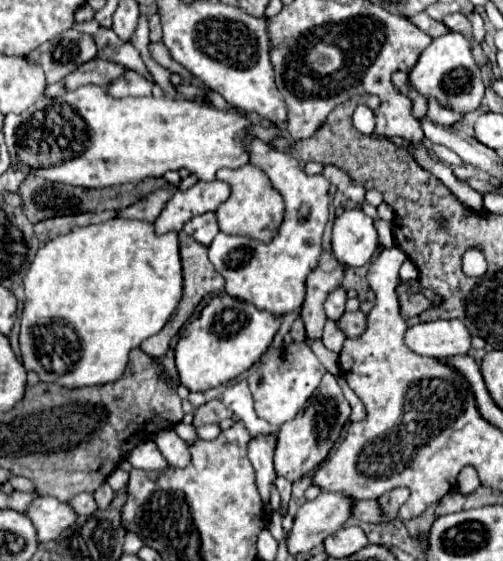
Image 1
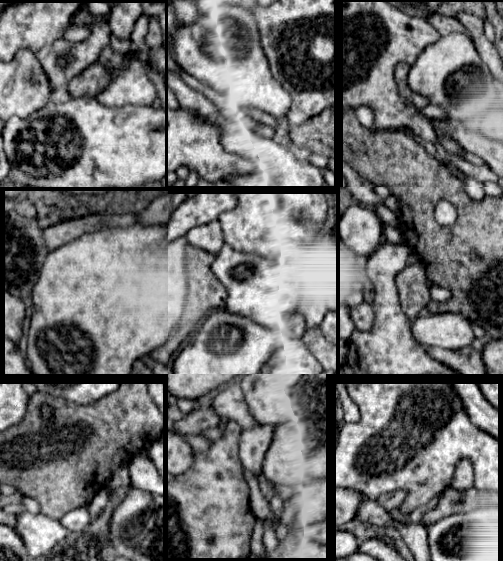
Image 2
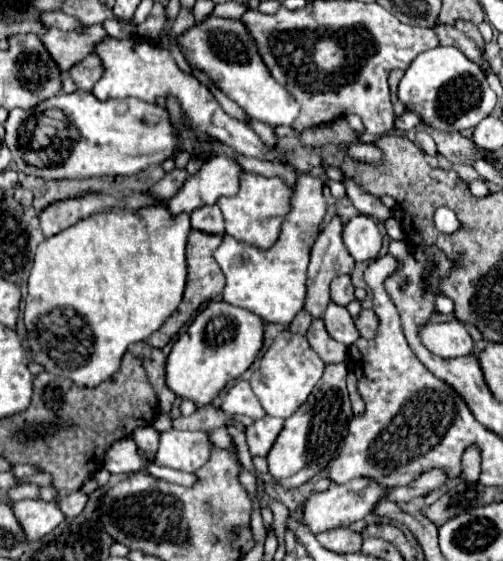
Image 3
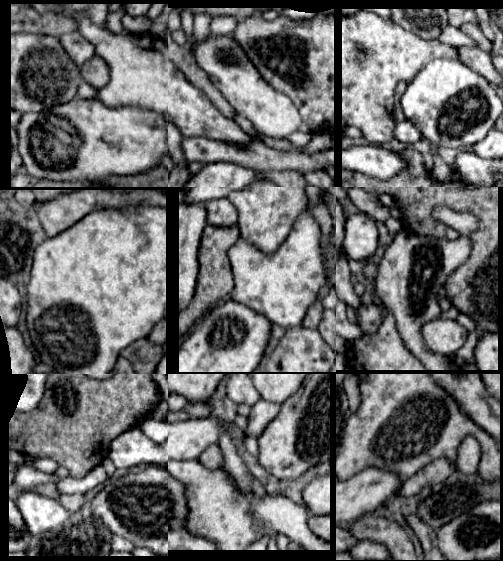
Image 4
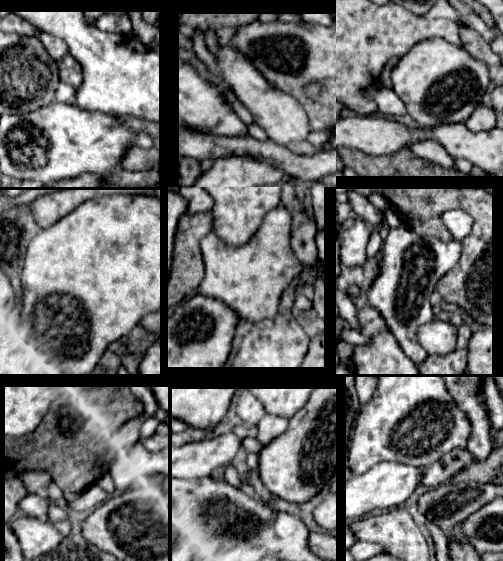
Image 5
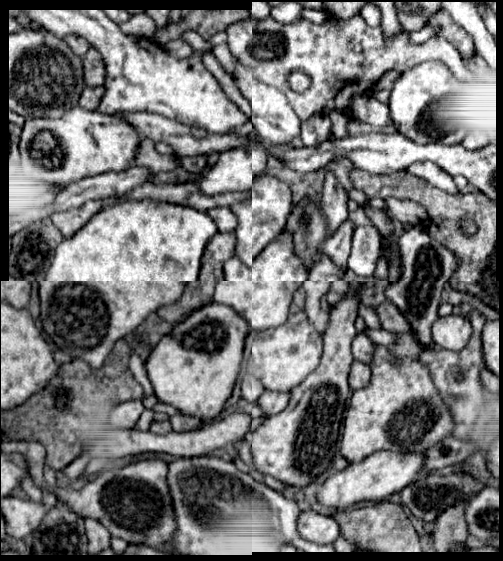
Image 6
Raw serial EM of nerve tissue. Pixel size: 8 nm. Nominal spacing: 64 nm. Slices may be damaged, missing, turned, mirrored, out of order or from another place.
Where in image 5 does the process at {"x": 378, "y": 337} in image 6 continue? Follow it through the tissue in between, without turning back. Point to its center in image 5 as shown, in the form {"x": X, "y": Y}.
{"x": 351, "y": 336}

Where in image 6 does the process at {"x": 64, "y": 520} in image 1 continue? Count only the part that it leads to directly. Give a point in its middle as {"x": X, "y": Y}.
{"x": 24, "y": 516}

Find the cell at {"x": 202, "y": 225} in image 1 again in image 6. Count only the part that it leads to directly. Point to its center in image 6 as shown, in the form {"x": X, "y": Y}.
{"x": 226, "y": 221}

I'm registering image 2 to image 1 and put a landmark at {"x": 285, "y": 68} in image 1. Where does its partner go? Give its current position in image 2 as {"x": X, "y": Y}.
{"x": 281, "y": 60}

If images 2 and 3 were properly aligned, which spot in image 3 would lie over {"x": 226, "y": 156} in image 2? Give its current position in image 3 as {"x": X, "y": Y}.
{"x": 226, "y": 151}

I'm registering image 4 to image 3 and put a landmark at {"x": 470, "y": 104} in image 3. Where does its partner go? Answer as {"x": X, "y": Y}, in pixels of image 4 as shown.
{"x": 476, "y": 113}

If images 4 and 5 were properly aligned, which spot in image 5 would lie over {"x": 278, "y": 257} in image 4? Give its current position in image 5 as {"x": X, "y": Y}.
{"x": 251, "y": 246}

